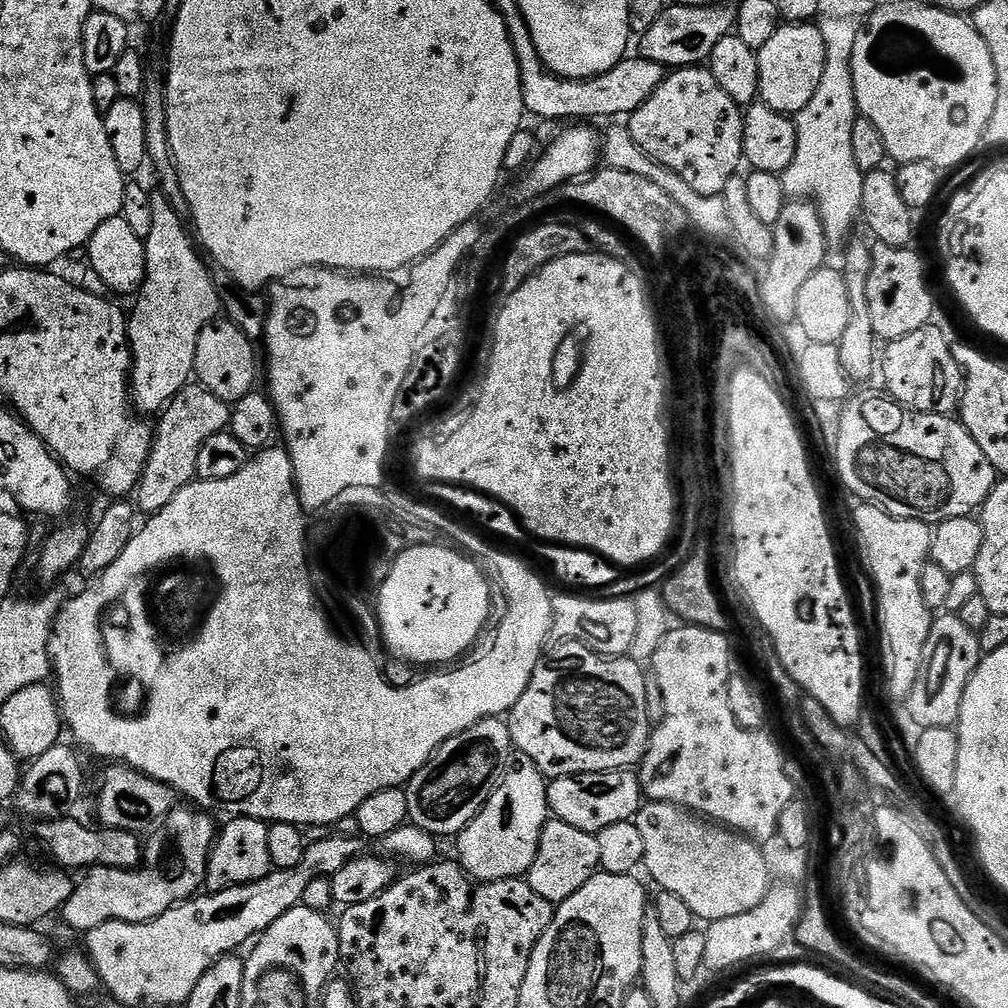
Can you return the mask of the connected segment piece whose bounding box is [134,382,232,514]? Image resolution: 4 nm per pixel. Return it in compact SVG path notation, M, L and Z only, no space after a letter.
M190 382L175 396L168 407L159 413L154 424L152 452L136 484L134 503L141 513L161 512L187 484L196 479L198 454L214 434L225 431L232 423L230 405L222 402L218 394L210 394L199 382Z

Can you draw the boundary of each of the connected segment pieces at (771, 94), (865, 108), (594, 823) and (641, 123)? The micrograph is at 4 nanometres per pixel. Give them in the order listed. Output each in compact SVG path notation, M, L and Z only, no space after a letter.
M785 23L766 42L766 46L758 49L758 78L760 79L759 99L770 110L776 110L785 114L800 112L814 98L814 90L818 90L818 82L822 82L822 70L826 70L826 42L822 42L822 34L815 23L789 24Z
M931 3L924 4L892 4L889 8L877 7L868 22L860 32L858 42L854 42L854 58L852 59L852 73L854 74L854 94L859 115L865 120L874 122L878 134L882 134L882 142L886 142L886 150L889 157L897 165L910 162L926 162L933 164L937 170L944 168L956 168L976 147L981 147L984 131L988 129L990 118L994 114L994 102L998 98L998 86L996 85L996 71L994 70L994 58L990 58L990 50L978 34L978 30L965 17L956 16L953 12L938 10Z
M621 770L619 772L585 772L582 776L557 776L548 785L548 811L553 817L562 822L566 822L570 826L578 826L578 830L583 832L591 832L593 834L606 830L606 826L614 826L614 822L626 822L632 820L636 813L642 807L642 789L640 786L639 775L632 770Z
M697 66L669 71L664 77L662 86L658 86L658 90L654 90L654 94L650 94L648 101L637 112L627 117L626 127L634 138L634 142L638 142L638 146L642 146L642 150L651 160L666 166L666 170L674 170L674 174L678 174L678 178L683 178L692 189L698 190L698 194L706 194L707 196L723 194L726 190L726 182L730 182L730 178L734 178L741 171L744 160L744 112L741 105L736 104L734 98L730 98L730 94L726 94L726 90L722 90L722 86L718 86L718 78L714 78L711 67Z

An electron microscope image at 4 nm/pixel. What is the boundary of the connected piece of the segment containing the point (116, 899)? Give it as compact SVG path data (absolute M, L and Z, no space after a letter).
M177 806L172 813L147 837L146 847L142 852L142 864L131 872L123 872L117 868L90 868L83 873L81 880L75 881L72 893L62 909L62 917L77 934L94 930L94 926L102 926L102 922L121 920L122 922L146 922L166 914L175 904L182 904L192 899L201 891L204 875L208 869L208 859L212 853L212 845L216 843L218 824L213 817L203 810L192 806Z

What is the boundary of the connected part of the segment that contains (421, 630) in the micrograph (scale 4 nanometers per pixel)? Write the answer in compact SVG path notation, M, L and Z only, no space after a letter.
M418 548L416 552L408 552L396 565L388 588L384 588L384 632L387 632L388 644L395 653L413 661L450 658L459 661L463 652L479 638L492 612L492 588L481 570L479 563L464 564L460 556L440 552L440 548Z

